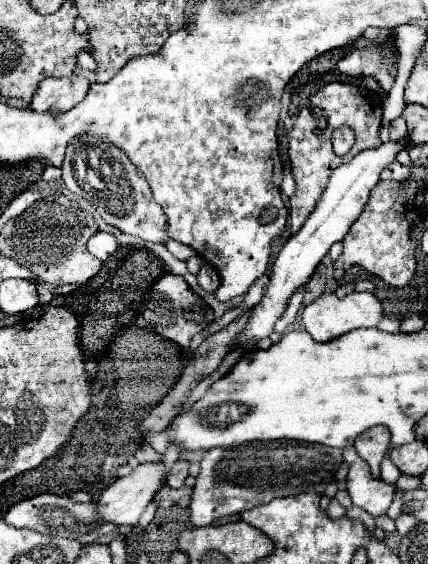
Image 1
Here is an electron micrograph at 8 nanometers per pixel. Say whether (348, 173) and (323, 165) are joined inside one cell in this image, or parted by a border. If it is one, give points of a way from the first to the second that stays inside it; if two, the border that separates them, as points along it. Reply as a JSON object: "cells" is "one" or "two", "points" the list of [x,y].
{"cells":"two","points":[[317,205],[322,193],[327,188],[332,173],[339,166],[351,162],[357,154],[365,150],[379,148]]}

